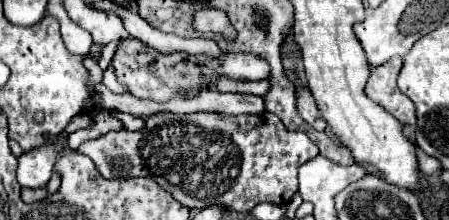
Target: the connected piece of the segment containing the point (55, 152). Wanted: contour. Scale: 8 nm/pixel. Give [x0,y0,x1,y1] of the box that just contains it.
[17,114,93,188]

